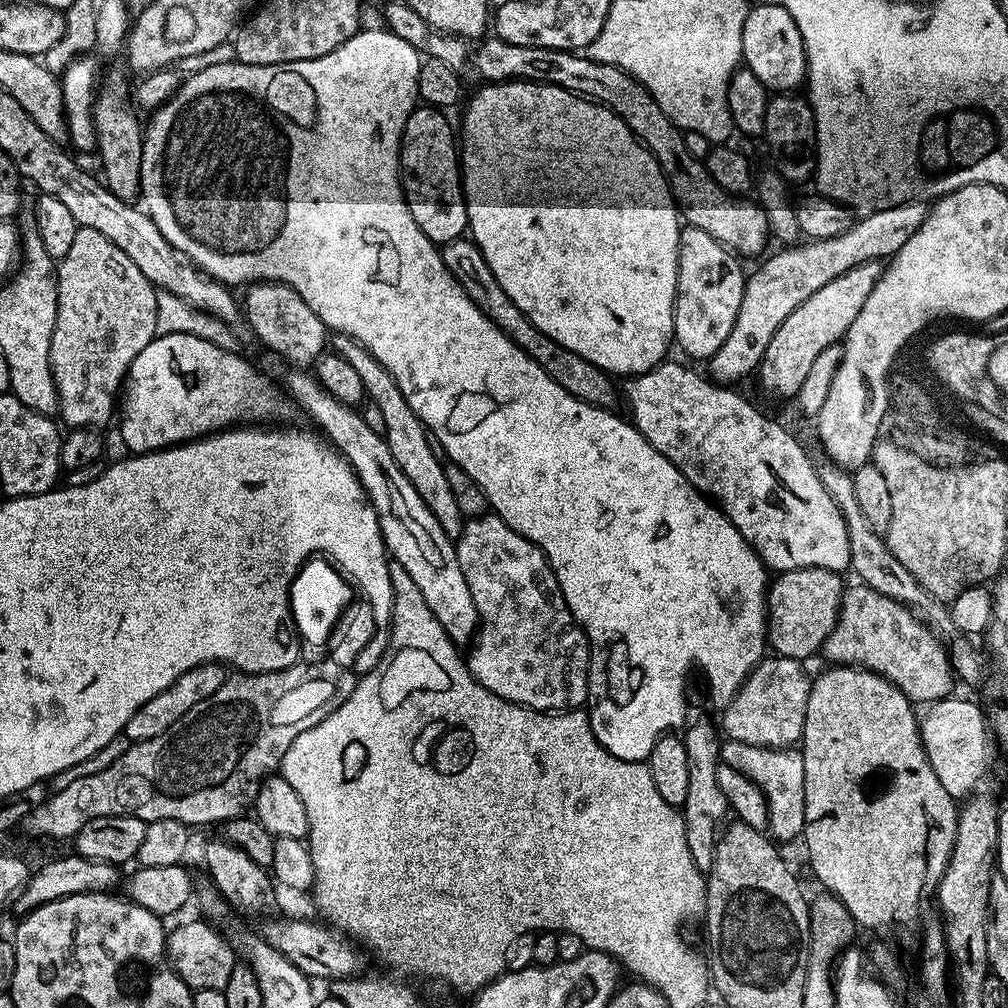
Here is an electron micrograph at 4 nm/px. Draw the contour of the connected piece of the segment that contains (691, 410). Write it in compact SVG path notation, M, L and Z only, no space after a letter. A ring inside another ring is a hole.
M661 362L652 371L641 372L639 376L633 376L625 383L628 385L622 388L622 392L623 395L624 392L628 395L628 408L632 411L631 423L635 424L636 429L650 441L654 450L662 453L699 492L703 492L705 496L719 505L728 515L730 523L740 531L742 538L746 538L746 542L757 552L762 563L769 569L781 573L792 571L795 568L822 567L832 572L843 573L843 568L847 569L850 565L850 538L846 534L846 522L842 518L834 498L830 494L826 494L826 486L822 486L816 473L816 464L804 453L803 446L778 421L771 420L764 412L759 412L746 397L739 396L735 387L721 386L709 379L707 375L701 374L699 376L694 369L687 368L684 364L668 363Z

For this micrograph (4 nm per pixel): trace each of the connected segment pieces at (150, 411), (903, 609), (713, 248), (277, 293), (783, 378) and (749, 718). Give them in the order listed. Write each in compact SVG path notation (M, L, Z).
M166 334L150 341L146 350L134 358L122 385L118 431L126 438L130 452L158 452L162 448L186 444L190 440L198 440L202 436L240 426L245 422L276 422L279 416L293 411L291 399L242 357L240 352L227 352L214 346L214 342L194 338L194 334Z
M865 584L853 585L853 588L843 589L837 624L824 642L822 656L828 659L827 663L832 666L850 664L877 672L896 684L898 690L917 705L928 706L951 697L954 673L945 641L905 604L886 598L886 594L878 594L878 590L867 588Z
M681 227L672 334L675 347L680 347L686 355L701 362L711 360L718 346L726 342L730 330L734 330L746 283L746 271L739 262L741 263L729 249L710 238L706 230Z
M257 282L247 285L248 292L242 296L242 312L246 324L252 327L252 332L272 352L277 352L284 360L289 360L292 366L312 366L317 358L323 356L330 344L329 329L302 302L302 298L293 288L275 282Z
M870 260L854 266L854 270L846 270L846 274L838 274L838 278L810 294L810 298L806 298L806 302L802 302L802 306L798 306L798 310L774 330L774 338L770 338L770 346L766 346L766 354L758 369L760 384L770 395L796 397L814 358L818 358L826 346L843 341L854 318L858 318L858 310L862 310L866 298L870 298L870 290L874 290L881 271L881 261Z
M777 654L769 655L756 665L756 669L744 679L744 684L728 707L723 709L721 720L718 720L723 735L730 740L750 742L752 746L763 748L786 748L795 745L804 735L806 722L806 702L812 689L810 676L804 673L805 665L801 661Z

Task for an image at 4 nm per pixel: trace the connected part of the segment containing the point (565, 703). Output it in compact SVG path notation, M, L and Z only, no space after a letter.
M495 514L471 517L455 545L458 566L462 566L462 574L466 574L470 598L474 598L474 606L480 615L473 652L466 656L468 671L473 678L511 704L522 704L538 712L579 709L588 699L588 638L570 614L558 578L548 565L544 551L506 526L506 522Z

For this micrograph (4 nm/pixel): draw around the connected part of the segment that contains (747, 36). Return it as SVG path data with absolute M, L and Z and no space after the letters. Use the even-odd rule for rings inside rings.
M774 2L749 7L746 24L742 26L742 64L773 93L784 94L805 83L808 78L806 62L806 46L802 42L802 34L790 18L790 14L782 6Z

